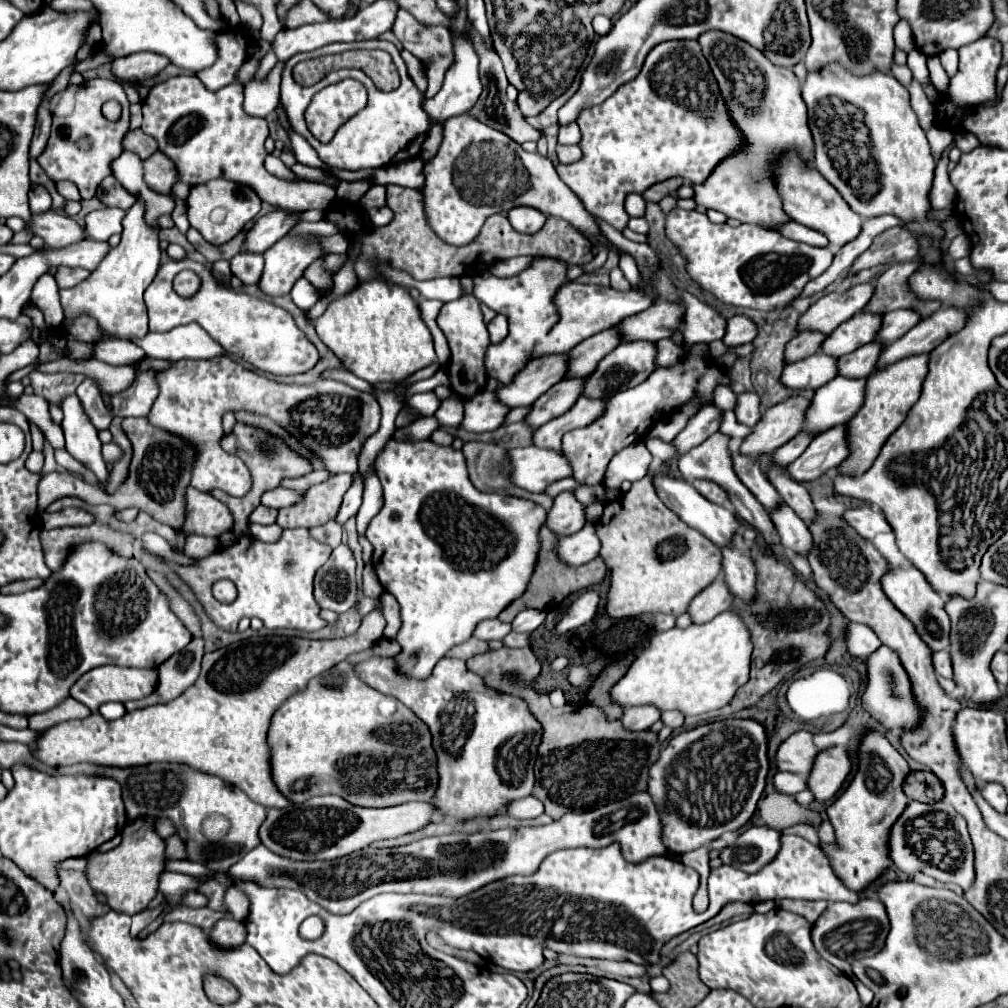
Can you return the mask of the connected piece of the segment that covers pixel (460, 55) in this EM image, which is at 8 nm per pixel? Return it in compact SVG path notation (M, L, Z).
M468 28L464 32L450 30L450 34L452 34L452 42L454 42L454 62L446 72L442 90L434 98L424 100L424 110L430 114L432 122L446 120L446 118L458 116L458 114L466 114L476 104L476 100L482 92L482 82L480 82L480 72L478 72L480 58L472 46L472 40L468 38Z

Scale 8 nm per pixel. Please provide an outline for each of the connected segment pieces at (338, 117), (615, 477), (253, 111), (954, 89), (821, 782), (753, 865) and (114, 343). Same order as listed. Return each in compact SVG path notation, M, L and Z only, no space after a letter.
M340 80L318 92L306 108L306 124L312 136L328 143L348 118L366 106L366 88L358 80Z
M634 442L626 448L622 448L620 452L614 454L614 458L610 460L606 474L604 474L604 486L608 488L620 488L620 484L624 480L638 480L642 476L646 476L646 470L652 462L652 454L648 452L644 442Z
M278 62L266 80L250 80L244 86L244 110L250 116L268 116L280 102L280 78L284 62Z
M982 38L960 50L960 66L950 78L950 96L964 104L996 100L996 70L1002 60L1002 46L994 38Z
M832 746L828 750L822 750L816 758L814 770L808 776L808 786L814 792L816 800L830 800L840 790L850 770L852 762L846 746Z
M752 826L736 840L736 848L724 848L720 858L724 864L736 866L738 870L758 872L766 864L770 864L780 852L780 838L782 834L778 830Z
M102 340L94 344L94 358L106 364L124 366L142 360L146 354L142 354L142 348L128 342L128 340Z

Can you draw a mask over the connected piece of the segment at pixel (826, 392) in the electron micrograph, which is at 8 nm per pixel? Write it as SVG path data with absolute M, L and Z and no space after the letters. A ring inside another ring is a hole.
M838 376L814 392L806 412L804 432L826 432L830 426L848 422L864 404L866 378Z

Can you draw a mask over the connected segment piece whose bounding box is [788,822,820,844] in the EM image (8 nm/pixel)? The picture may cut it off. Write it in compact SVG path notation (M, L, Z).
M796 824L794 828L790 828L788 830L788 834L802 834L802 836L806 836L810 842L814 842L814 844L820 844L820 840L818 840L818 830L812 826L812 824Z

